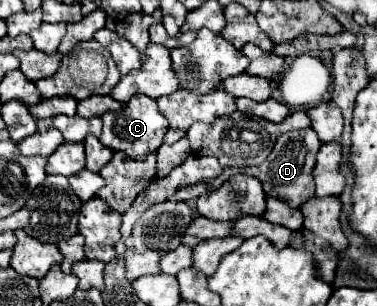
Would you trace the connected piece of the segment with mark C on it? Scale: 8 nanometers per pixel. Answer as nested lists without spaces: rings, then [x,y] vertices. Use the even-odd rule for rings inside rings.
[[[136,94],[134,98],[130,98],[126,102],[126,106],[124,106],[124,110],[120,114],[116,114],[116,112],[102,114],[102,136],[100,136],[100,142],[104,146],[112,148],[112,150],[126,152],[130,158],[142,160],[150,152],[158,150],[166,130],[168,130],[168,120],[158,112],[156,100],[152,100],[152,98],[144,96],[144,94]]]

